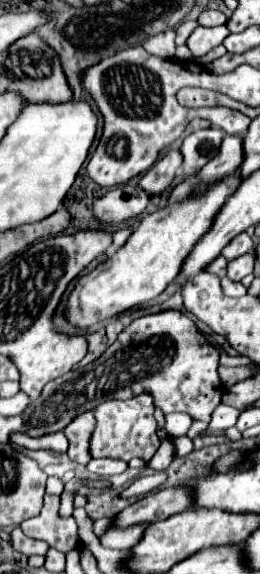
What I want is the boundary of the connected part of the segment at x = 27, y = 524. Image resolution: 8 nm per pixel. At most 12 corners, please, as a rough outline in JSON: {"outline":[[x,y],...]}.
{"outline":[[45,494],[23,534],[65,554],[83,548],[75,518],[59,516],[59,496]]}

